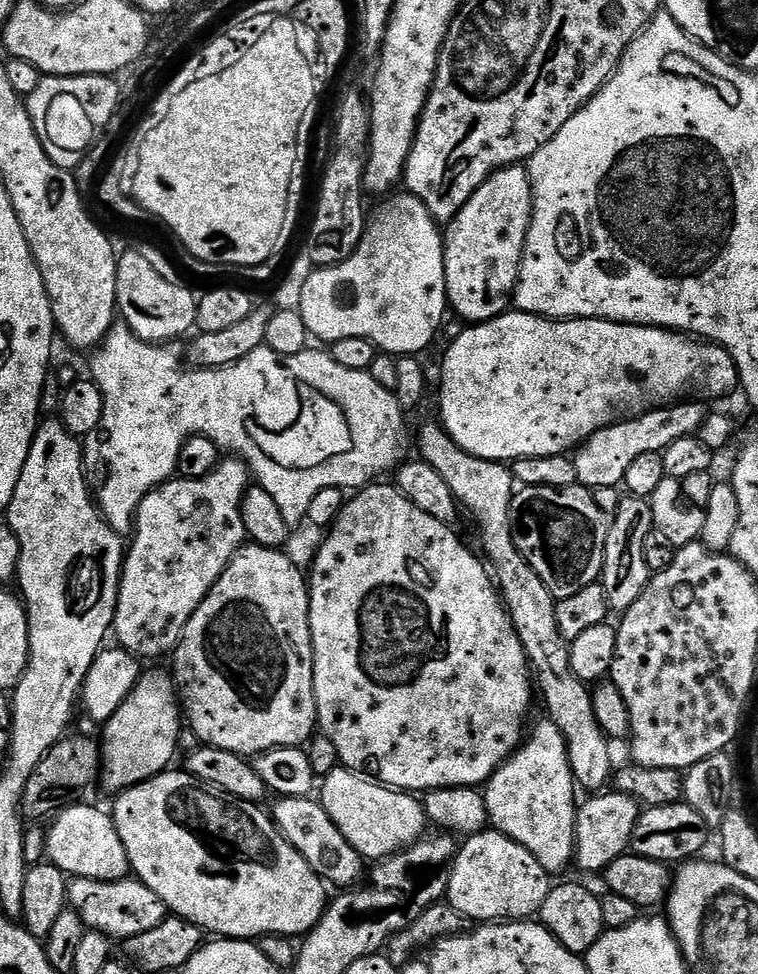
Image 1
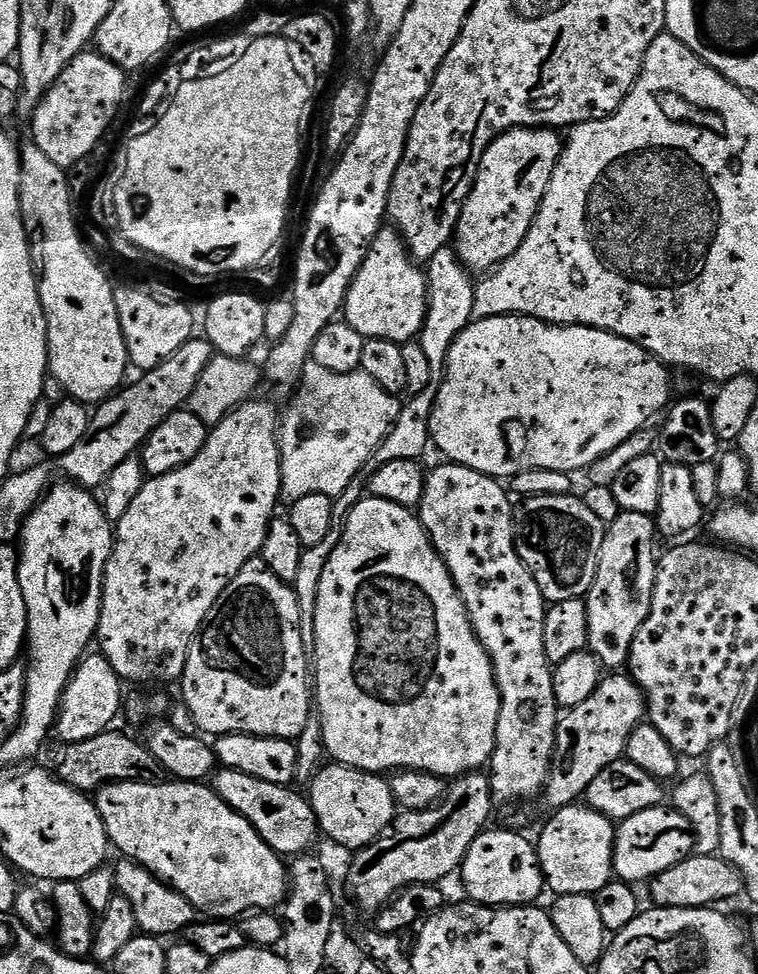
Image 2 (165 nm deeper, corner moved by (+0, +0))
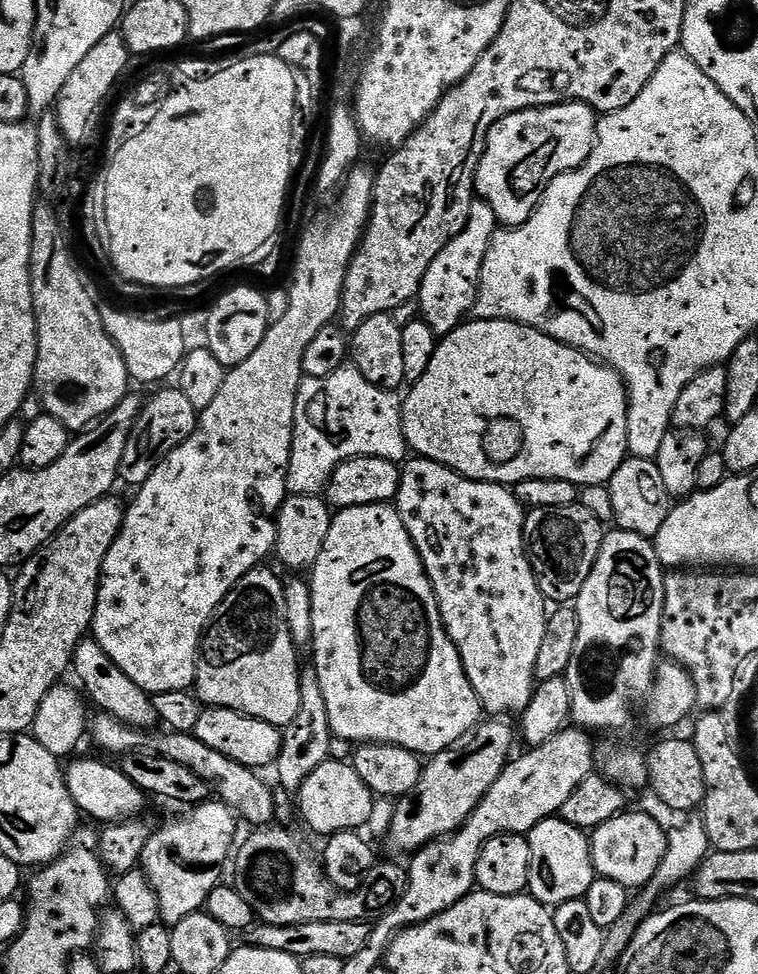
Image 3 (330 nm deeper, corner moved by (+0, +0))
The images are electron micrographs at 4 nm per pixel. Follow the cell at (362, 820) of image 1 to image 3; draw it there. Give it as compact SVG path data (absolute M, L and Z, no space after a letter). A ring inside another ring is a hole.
M329 758L325 764L318 766L310 778L300 787L300 816L317 832L321 838L329 838L336 832L355 832L363 829L370 818L370 810L374 803L374 794L358 778L351 763L344 764L337 758Z

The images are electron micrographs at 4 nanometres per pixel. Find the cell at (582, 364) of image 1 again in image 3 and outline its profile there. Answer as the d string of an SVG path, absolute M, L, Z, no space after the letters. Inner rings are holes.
M469 319L454 329L449 336L443 337L434 350L434 358L430 358L430 366L426 366L426 374L418 378L416 384L407 389L408 397L402 400L400 413L404 437L409 449L417 457L433 460L452 468L467 480L484 480L487 484L503 484L514 486L530 478L554 478L574 482L577 486L586 484L607 485L609 478L622 466L628 452L628 390L613 368L601 364L599 360L587 356L586 353L572 348L568 344L558 342L538 330L525 324L515 324L512 320L477 320Z

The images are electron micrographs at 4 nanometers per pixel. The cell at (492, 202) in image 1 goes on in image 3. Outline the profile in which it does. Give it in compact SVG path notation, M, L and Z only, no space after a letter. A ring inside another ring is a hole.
M573 102L571 104L548 104L544 108L527 108L521 112L510 114L506 118L502 118L488 132L488 141L484 143L484 153L476 167L476 186L475 195L488 203L490 210L494 210L497 225L503 226L505 229L517 228L522 226L530 218L530 214L534 214L534 210L540 205L540 200L544 197L544 191L550 186L550 182L554 182L554 178L558 178L563 172L572 172L576 168L580 168L586 162L586 158L590 158L592 147L596 145L596 121L598 114L588 104Z

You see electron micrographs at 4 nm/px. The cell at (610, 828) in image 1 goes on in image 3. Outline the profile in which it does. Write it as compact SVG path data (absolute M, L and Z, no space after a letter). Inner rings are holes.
M559 818L538 822L527 832L530 846L530 878L527 891L539 904L555 906L582 900L598 879L592 861L592 841L583 828L570 826Z

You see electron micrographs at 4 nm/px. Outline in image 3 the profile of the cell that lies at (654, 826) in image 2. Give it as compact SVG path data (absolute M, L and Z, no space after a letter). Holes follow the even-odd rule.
M625 810L619 816L602 822L590 832L597 877L613 880L630 890L640 890L655 877L668 848L668 835L666 828L644 812Z

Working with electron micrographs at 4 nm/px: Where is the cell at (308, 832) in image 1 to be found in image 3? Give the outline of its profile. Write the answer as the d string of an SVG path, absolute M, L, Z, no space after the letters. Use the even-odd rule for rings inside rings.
M100 714L97 717L97 720L93 719L90 724L90 740L102 751L123 758L134 752L147 750L162 758L170 758L170 762L178 762L186 766L186 770L194 770L194 774L198 774L198 778L208 784L220 803L228 805L243 823L245 820L246 823L252 824L248 826L268 826L275 821L272 819L276 816L276 796L272 793L271 786L260 777L263 775L210 750L210 746L206 746L206 742L202 742L193 733L164 730L161 731L161 736L152 736L147 731L131 728L113 716Z

